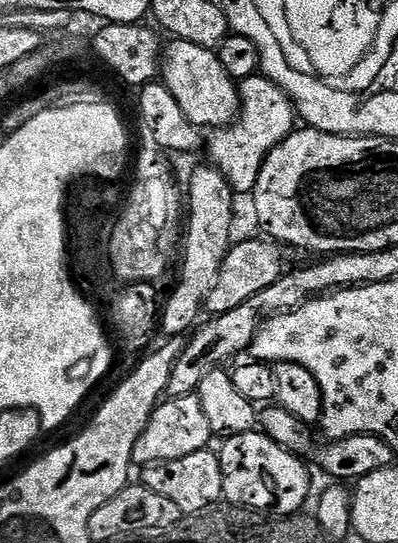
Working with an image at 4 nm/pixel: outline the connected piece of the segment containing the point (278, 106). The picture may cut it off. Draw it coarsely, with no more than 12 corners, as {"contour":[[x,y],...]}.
{"contour":[[259,72],[209,135],[209,161],[253,195],[264,160],[296,129],[294,101]]}

